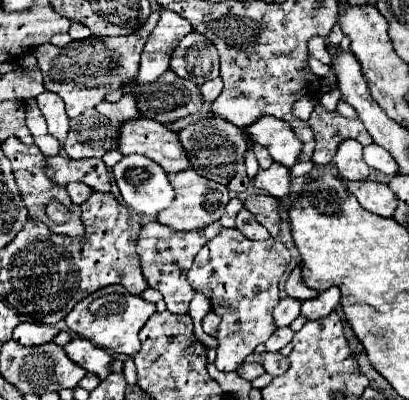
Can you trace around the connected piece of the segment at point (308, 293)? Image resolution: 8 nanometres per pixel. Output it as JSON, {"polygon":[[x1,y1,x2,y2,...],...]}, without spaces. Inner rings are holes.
{"polygon":[[296,266,296,268,290,272,290,276,288,276,288,280,286,280,286,292,288,292,288,296,298,298,298,300,302,300,302,302,318,296,316,290,312,290,312,288,306,286,306,282,304,282,304,278,302,278,302,268,300,268,300,266]]}

